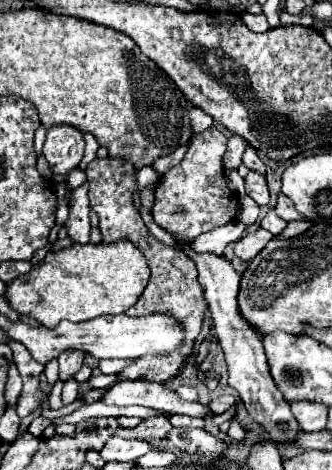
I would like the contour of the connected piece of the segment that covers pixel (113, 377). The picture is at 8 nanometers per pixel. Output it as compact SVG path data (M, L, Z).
M101 374L99 376L91 376L89 382L92 389L100 389L116 383L117 380L118 374Z

